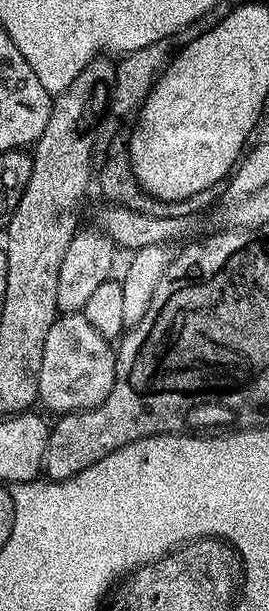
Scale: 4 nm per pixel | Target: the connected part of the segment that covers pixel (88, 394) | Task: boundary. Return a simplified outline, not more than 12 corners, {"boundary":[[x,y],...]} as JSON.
{"boundary":[[83,313],[46,336],[39,401],[57,415],[101,406],[116,355]]}

